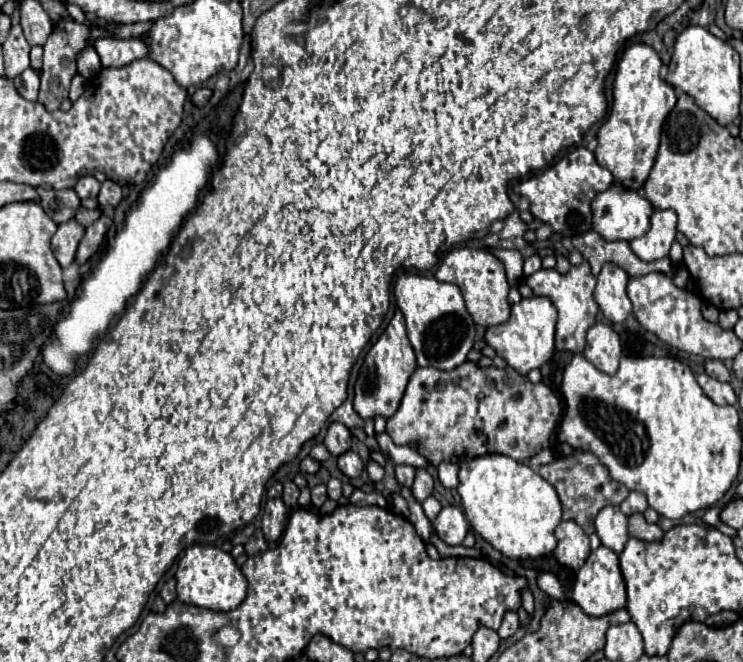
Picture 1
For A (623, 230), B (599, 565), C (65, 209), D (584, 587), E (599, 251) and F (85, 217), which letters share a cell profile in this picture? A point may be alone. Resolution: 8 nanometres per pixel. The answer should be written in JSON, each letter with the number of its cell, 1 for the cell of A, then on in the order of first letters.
{"A":1,"B":2,"C":3,"D":2,"E":4,"F":5}

